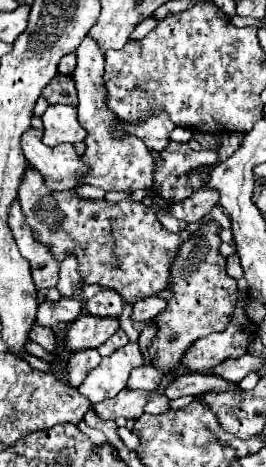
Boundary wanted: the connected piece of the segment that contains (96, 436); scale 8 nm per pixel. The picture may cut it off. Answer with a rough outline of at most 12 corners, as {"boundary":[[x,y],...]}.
{"boundary":[[84,420],[78,428],[94,442],[104,444],[106,436],[100,430],[88,428]]}

